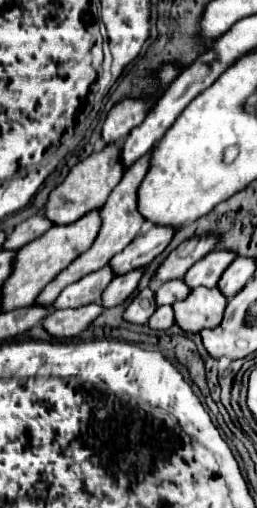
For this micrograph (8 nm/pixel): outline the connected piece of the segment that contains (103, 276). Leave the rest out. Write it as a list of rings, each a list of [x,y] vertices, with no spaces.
[[[108,265],[104,269],[98,269],[96,273],[82,277],[80,281],[68,285],[58,295],[58,299],[54,301],[54,309],[68,309],[68,307],[76,309],[76,307],[84,307],[90,303],[98,303],[102,291],[110,283],[110,279],[114,279],[114,275]]]

